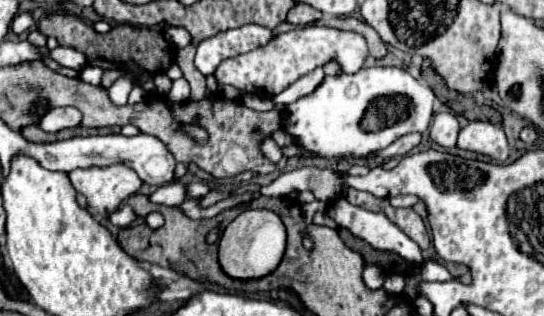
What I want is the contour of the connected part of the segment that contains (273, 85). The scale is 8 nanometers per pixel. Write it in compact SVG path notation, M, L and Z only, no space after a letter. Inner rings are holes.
M304 26L290 30L286 34L274 36L266 46L256 48L252 52L240 54L236 58L224 60L216 68L216 80L218 84L230 84L244 92L256 92L264 96L274 96L282 92L288 84L298 80L300 76L308 74L316 66L324 66L330 58L336 58L341 70L354 74L362 68L364 60L368 56L368 46L364 36L356 32L342 32L334 28L320 28L320 26Z

